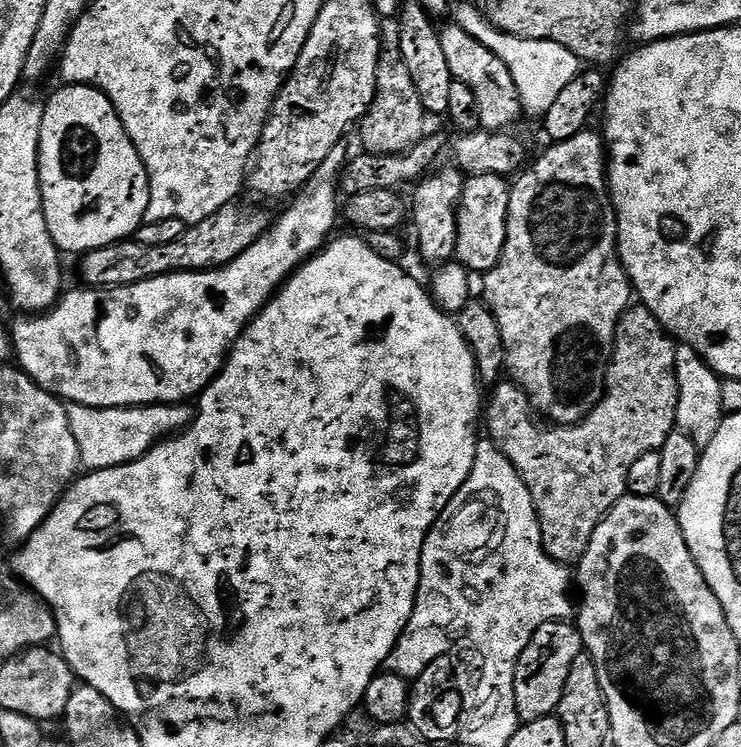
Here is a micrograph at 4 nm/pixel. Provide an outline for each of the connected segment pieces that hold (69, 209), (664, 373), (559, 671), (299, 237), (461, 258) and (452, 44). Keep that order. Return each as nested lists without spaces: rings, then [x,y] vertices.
[[[70,84],[60,86],[60,89],[53,94],[44,104],[44,117],[40,126],[40,153],[38,154],[38,174],[40,175],[40,197],[42,198],[42,210],[46,218],[48,232],[52,241],[56,243],[61,253],[77,252],[83,254],[93,252],[99,248],[105,248],[111,244],[118,244],[121,240],[135,237],[141,224],[145,223],[148,215],[148,203],[150,202],[150,186],[148,185],[148,172],[144,168],[142,158],[137,154],[136,147],[130,142],[122,122],[116,117],[112,103],[106,98],[104,92],[97,88],[91,88],[88,84]]]
[[[627,308],[616,327],[616,342],[606,365],[601,398],[580,423],[571,426],[540,428],[541,421],[532,420],[533,413],[524,391],[517,384],[500,382],[491,389],[492,397],[486,400],[487,439],[510,461],[514,470],[518,470],[522,482],[526,482],[526,490],[530,490],[530,498],[534,502],[542,530],[546,554],[559,564],[572,566],[582,559],[604,515],[628,492],[630,466],[634,466],[642,454],[659,450],[676,428],[677,351],[671,343],[673,341],[648,308]]]
[[[555,620],[538,626],[526,650],[522,650],[514,670],[516,716],[521,724],[529,724],[555,713],[562,698],[562,690],[566,686],[566,678],[570,678],[570,666],[574,666],[574,658],[581,655],[580,630],[575,623]]]
[[[349,132],[338,140],[338,145],[334,146],[326,156],[321,166],[314,170],[314,174],[305,184],[300,187],[298,198],[293,199],[288,209],[281,216],[275,217],[274,223],[268,232],[258,242],[245,250],[238,258],[227,264],[225,268],[209,268],[207,272],[171,272],[158,278],[143,280],[137,284],[131,284],[125,288],[90,288],[79,286],[73,292],[65,291],[56,304],[43,314],[32,314],[27,318],[20,318],[20,321],[10,328],[12,338],[12,350],[15,363],[24,375],[29,376],[34,383],[42,390],[46,390],[50,395],[59,398],[68,404],[81,404],[87,408],[143,408],[150,404],[180,404],[188,402],[188,399],[199,397],[200,393],[207,388],[209,382],[216,377],[217,372],[224,366],[225,359],[237,338],[244,333],[244,329],[252,323],[253,318],[264,309],[265,304],[276,295],[281,284],[304,263],[311,260],[326,243],[324,237],[324,180],[339,181],[343,167],[348,163],[352,151],[358,146],[358,138],[355,133]]]
[[[469,175],[465,179],[460,204],[456,209],[455,259],[463,264],[469,273],[487,274],[500,260],[506,242],[509,191],[509,181],[502,176]]]
[[[448,22],[445,28],[439,29],[442,42],[442,54],[446,54],[446,66],[450,66],[453,81],[465,84],[474,94],[476,118],[479,127],[484,130],[508,130],[519,116],[522,116],[520,95],[516,92],[511,80],[510,70],[486,46],[470,38],[455,22]]]

